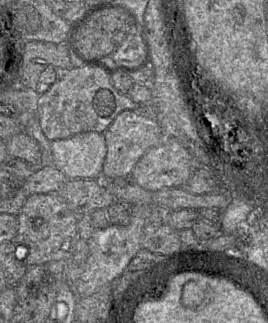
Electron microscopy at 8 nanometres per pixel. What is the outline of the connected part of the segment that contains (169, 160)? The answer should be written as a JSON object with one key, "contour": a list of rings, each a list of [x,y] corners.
{"contour":[[[166,138],[150,148],[131,175],[143,189],[156,192],[184,186],[194,172],[194,158],[175,138]]]}

